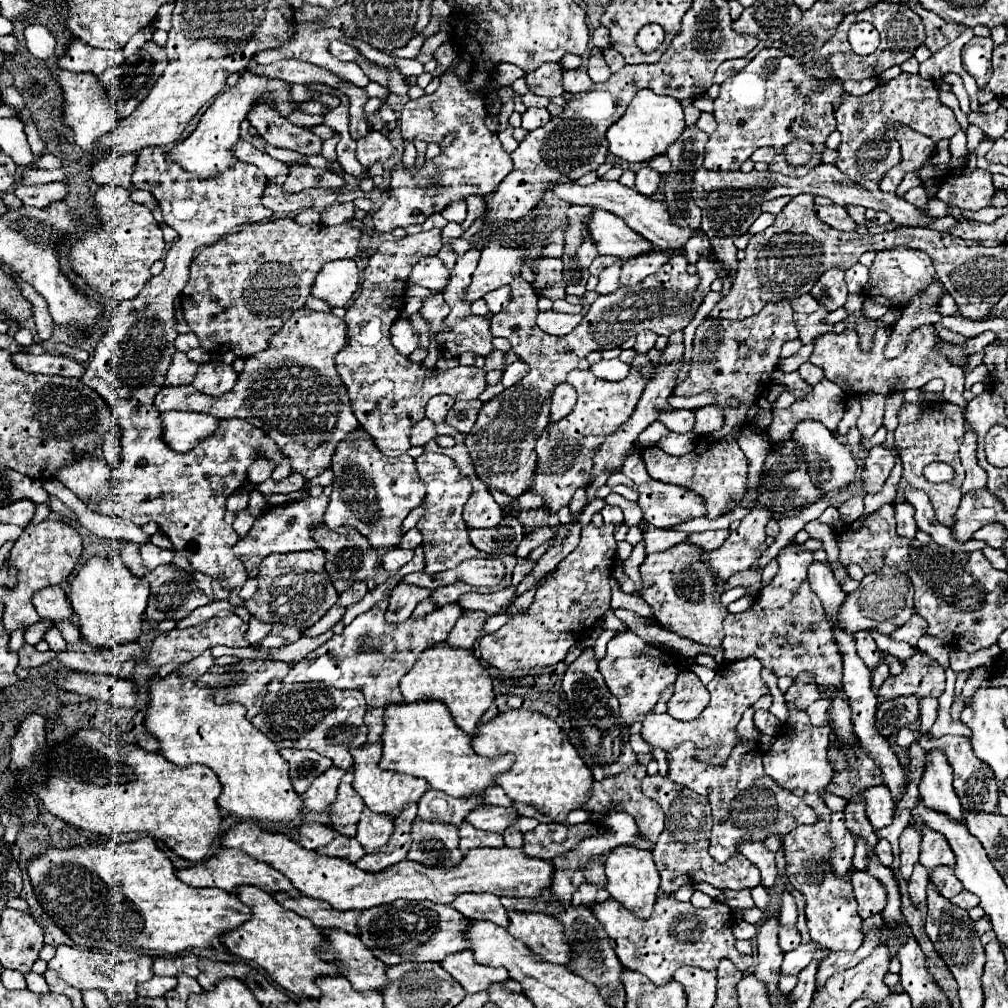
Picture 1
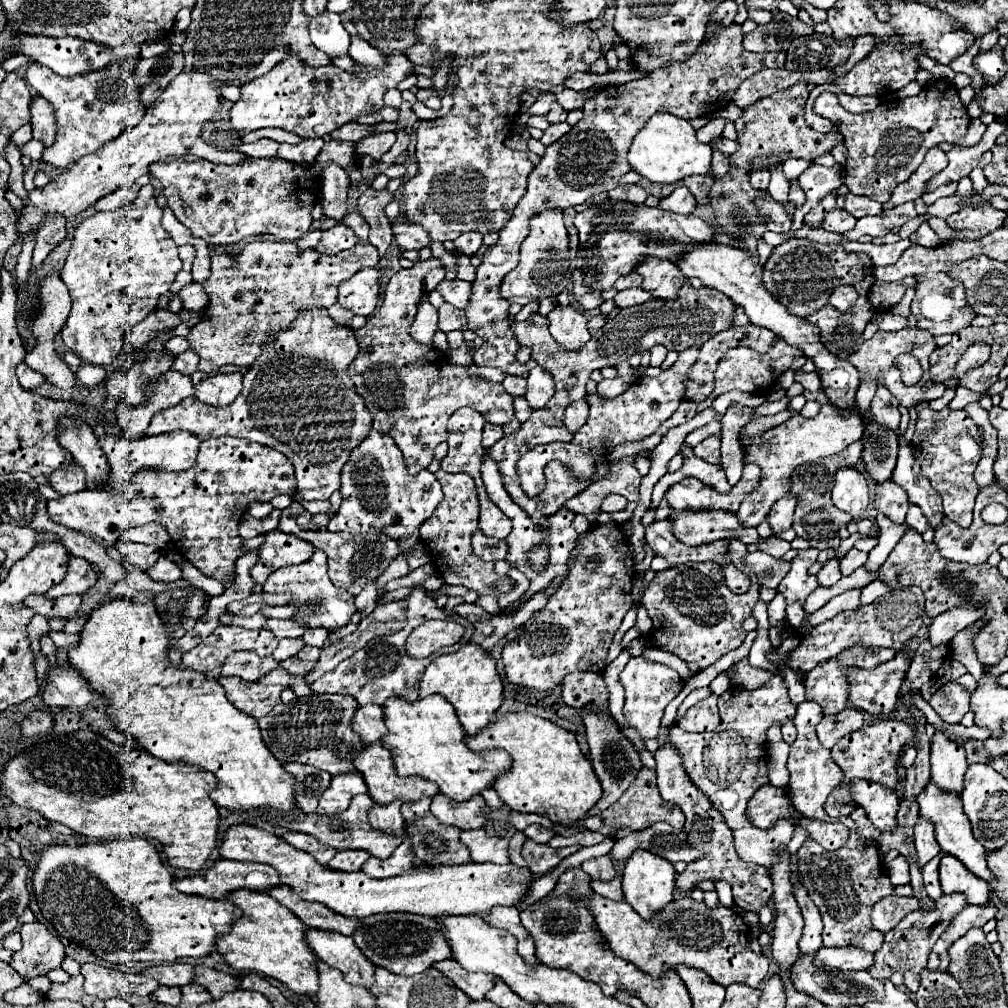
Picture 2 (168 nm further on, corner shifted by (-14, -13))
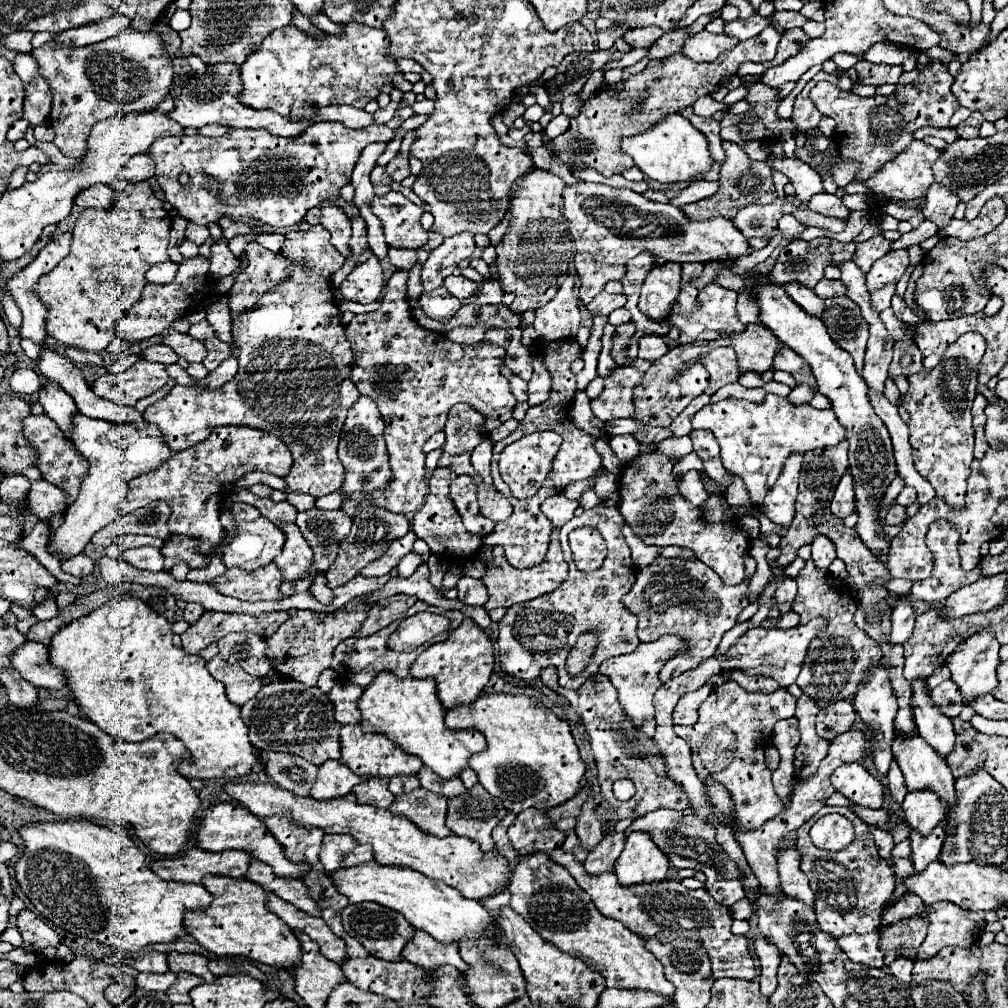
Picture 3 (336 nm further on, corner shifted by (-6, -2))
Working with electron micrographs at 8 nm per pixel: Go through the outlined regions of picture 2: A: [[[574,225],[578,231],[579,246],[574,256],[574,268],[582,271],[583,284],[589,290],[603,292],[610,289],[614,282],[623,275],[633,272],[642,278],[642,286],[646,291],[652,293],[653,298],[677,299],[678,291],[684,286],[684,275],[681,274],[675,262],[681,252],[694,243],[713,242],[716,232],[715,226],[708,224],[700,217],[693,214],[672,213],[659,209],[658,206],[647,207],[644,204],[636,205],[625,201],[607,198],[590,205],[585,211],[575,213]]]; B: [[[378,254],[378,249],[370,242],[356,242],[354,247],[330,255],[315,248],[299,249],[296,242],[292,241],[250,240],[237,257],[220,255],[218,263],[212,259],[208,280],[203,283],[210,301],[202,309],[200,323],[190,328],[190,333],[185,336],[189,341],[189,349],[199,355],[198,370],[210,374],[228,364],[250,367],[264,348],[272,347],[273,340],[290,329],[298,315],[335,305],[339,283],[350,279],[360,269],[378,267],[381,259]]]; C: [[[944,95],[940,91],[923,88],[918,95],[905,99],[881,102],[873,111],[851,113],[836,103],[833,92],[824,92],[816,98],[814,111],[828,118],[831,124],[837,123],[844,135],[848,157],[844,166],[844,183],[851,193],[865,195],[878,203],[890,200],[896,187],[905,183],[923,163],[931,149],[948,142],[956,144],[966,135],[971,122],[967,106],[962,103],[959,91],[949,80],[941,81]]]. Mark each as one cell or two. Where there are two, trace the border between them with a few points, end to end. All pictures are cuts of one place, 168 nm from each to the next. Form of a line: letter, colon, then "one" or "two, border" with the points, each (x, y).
A: two, border (674, 262), (667, 258), (646, 255), (632, 268), (633, 271)
B: one
C: one

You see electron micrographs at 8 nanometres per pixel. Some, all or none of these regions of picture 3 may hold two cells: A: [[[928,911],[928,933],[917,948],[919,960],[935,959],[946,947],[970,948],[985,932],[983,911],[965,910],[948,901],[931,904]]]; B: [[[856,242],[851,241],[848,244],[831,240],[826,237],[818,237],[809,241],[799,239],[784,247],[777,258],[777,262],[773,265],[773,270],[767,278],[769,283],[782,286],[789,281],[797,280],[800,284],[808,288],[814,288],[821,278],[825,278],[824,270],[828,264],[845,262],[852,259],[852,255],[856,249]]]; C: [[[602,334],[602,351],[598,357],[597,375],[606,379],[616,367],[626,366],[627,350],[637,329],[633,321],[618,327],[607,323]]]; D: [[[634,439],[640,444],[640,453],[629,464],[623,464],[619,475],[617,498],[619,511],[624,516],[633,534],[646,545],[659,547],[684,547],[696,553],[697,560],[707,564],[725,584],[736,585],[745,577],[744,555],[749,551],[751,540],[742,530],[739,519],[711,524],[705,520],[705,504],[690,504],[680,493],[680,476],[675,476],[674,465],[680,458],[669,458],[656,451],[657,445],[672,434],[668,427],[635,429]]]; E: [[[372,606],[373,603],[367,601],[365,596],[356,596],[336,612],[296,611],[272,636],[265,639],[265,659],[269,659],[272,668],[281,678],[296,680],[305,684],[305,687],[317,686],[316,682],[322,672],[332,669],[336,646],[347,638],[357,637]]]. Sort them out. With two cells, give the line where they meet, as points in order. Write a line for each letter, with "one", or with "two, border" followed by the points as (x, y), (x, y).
A: one
B: one
C: two, border (615, 327), (610, 334), (608, 351), (617, 366)
D: one
E: one

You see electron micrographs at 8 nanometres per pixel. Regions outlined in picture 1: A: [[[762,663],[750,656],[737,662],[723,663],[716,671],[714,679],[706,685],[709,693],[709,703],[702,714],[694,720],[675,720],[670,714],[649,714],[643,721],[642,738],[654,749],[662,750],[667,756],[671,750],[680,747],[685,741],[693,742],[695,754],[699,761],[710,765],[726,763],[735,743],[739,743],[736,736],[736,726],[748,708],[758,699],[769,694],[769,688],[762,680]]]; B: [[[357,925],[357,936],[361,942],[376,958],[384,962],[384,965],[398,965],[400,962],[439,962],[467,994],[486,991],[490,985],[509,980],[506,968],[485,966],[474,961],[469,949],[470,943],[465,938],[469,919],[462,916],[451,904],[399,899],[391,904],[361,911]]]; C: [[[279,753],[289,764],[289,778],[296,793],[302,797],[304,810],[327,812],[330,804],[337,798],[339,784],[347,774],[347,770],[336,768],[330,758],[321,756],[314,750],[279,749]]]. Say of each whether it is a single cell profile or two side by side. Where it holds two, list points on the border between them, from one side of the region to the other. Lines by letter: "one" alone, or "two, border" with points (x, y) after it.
A: one
B: two, border (469, 949), (450, 953), (439, 962)
C: two, border (332, 764), (320, 773), (300, 794)

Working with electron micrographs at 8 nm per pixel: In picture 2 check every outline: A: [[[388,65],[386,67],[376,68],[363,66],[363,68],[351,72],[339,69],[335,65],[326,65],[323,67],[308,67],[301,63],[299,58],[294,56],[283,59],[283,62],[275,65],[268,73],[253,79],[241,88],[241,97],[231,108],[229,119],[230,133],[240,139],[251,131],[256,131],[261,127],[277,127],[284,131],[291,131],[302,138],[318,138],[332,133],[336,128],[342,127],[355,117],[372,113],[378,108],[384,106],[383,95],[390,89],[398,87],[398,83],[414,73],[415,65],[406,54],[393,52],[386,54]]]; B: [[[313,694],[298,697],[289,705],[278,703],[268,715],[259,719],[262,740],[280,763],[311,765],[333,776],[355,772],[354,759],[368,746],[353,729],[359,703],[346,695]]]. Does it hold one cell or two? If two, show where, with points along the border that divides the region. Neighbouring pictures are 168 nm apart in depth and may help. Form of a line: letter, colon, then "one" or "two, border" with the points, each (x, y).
A: one
B: one

